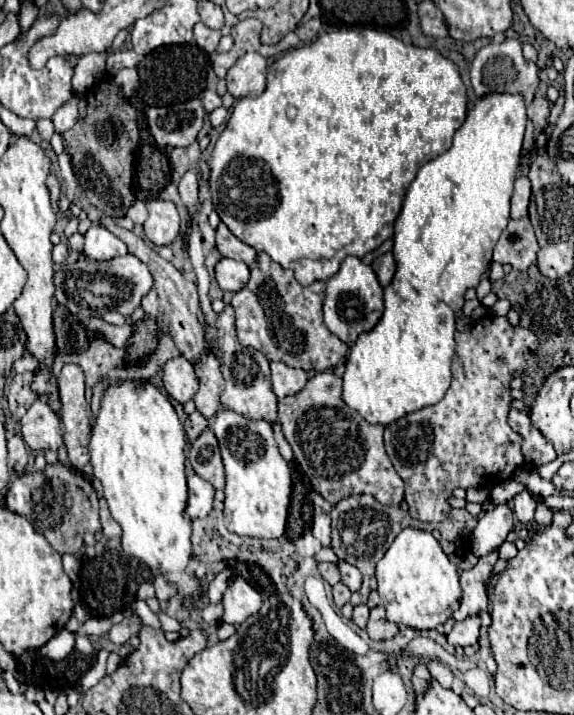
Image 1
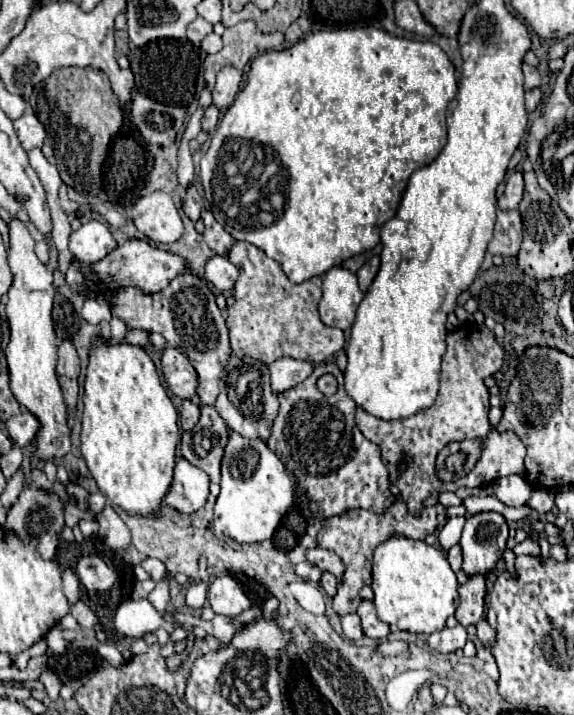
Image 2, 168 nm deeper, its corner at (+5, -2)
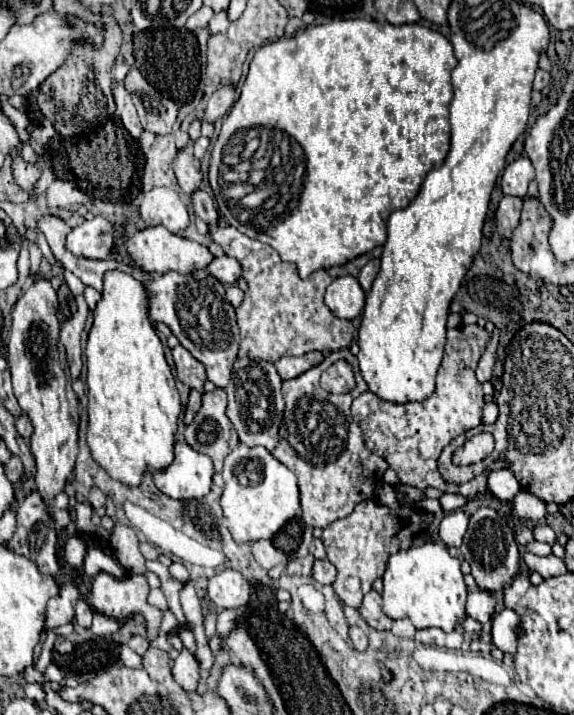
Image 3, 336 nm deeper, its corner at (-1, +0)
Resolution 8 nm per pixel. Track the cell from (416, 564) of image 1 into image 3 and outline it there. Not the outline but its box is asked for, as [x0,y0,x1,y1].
[384,543,466,631]

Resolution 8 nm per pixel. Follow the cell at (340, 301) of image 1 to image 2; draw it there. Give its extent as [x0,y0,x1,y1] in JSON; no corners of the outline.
[320,267,364,331]

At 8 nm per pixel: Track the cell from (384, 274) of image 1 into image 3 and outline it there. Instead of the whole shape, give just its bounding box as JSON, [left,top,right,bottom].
[358,259,380,293]

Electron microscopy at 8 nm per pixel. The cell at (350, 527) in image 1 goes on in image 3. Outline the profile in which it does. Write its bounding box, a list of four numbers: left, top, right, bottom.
[322,499,432,609]

